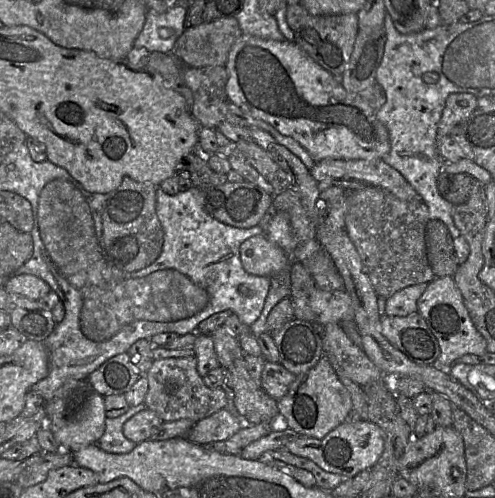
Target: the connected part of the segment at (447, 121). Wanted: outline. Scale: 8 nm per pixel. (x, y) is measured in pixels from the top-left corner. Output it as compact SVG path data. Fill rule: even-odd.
M468 93L450 94L447 97L438 124L437 143L441 138L450 135L456 125L467 119L477 109L477 100L476 96Z

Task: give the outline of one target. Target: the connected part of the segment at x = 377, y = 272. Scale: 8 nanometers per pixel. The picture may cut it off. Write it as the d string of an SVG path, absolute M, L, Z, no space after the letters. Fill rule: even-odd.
M376 187L348 192L345 231L354 243L378 296L388 299L408 286L430 283L435 279L428 262L425 242L425 230L429 221L429 208L422 199L413 201L402 200Z

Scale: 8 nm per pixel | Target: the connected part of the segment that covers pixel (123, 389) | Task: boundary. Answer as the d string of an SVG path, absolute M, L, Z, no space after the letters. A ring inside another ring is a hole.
M128 352L117 354L106 360L88 376L91 390L103 396L125 394L142 373L131 360Z

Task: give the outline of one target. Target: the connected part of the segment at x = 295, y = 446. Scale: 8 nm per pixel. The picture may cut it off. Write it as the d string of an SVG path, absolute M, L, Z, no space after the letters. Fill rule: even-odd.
M350 418L321 439L299 436L289 442L285 449L313 461L326 472L339 474L347 479L371 469L381 457L384 448L385 433L378 425L359 418Z

